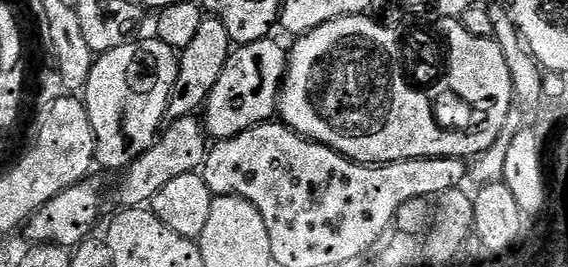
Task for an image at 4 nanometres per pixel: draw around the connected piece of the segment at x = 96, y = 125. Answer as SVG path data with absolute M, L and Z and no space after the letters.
M150 36L143 42L131 40L120 48L109 50L107 54L95 57L94 67L84 84L84 101L94 129L96 143L96 162L106 170L125 171L158 140L158 135L167 121L166 110L170 98L174 95L174 86L178 83L179 55L156 36Z

